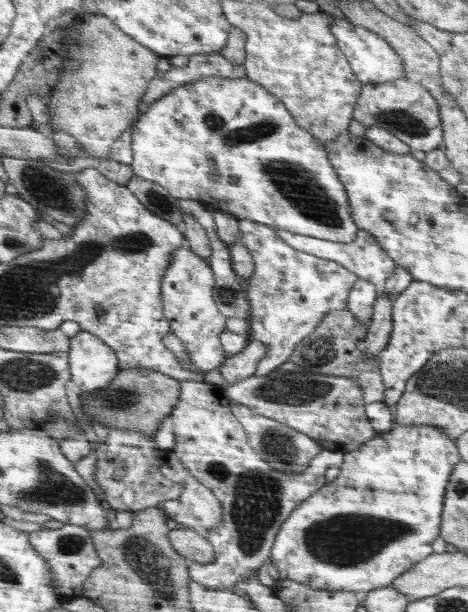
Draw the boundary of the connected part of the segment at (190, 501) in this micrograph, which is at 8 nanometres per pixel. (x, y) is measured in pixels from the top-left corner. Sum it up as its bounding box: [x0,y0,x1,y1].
[158,452,225,536]

